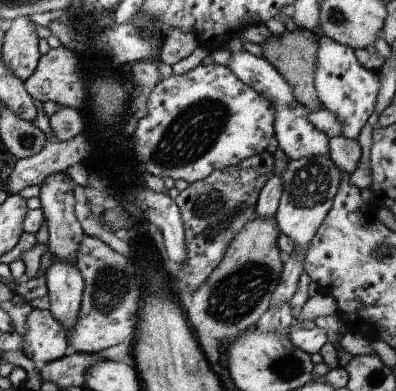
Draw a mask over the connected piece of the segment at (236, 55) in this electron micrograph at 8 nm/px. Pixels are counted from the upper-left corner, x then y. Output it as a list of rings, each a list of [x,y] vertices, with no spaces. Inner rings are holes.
[[[248,51],[234,52],[227,66],[244,83],[248,83],[259,94],[270,99],[275,113],[274,136],[277,137],[278,147],[286,153],[289,159],[307,158],[313,154],[329,156],[330,138],[315,128],[315,125],[308,119],[309,112],[297,102],[293,87],[265,57],[251,55]]]

